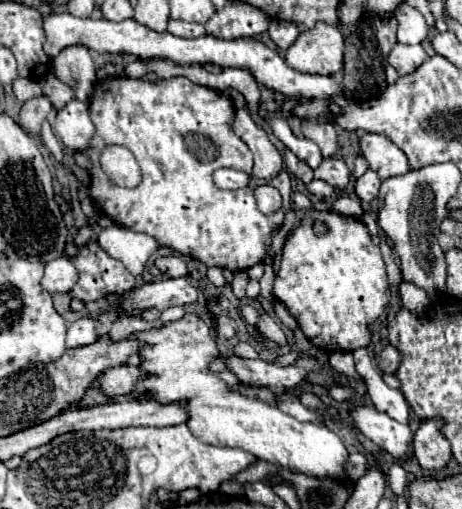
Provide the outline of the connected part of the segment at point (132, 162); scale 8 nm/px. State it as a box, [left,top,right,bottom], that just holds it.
[100,146,140,188]

